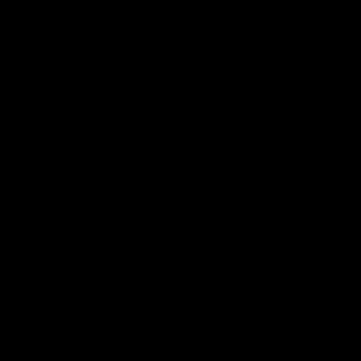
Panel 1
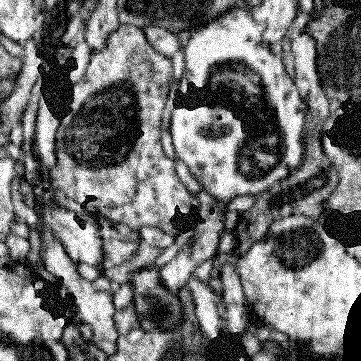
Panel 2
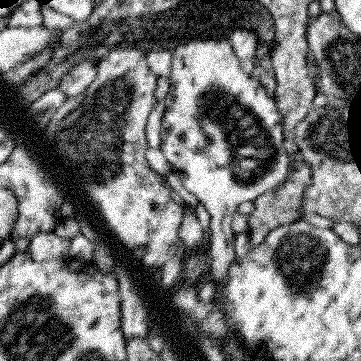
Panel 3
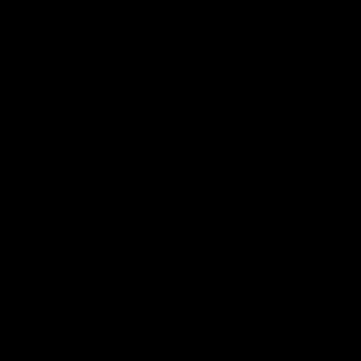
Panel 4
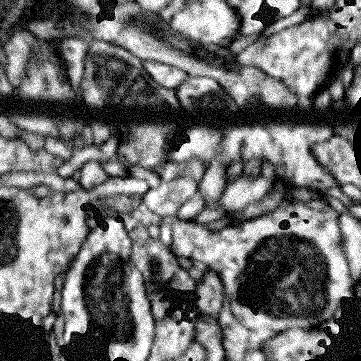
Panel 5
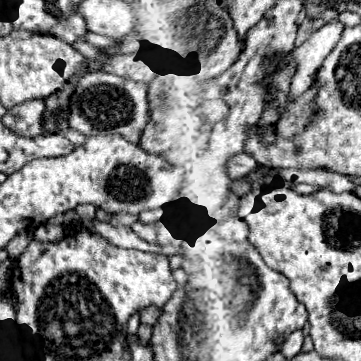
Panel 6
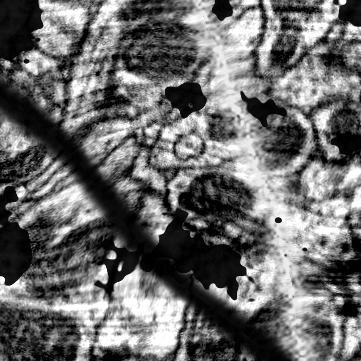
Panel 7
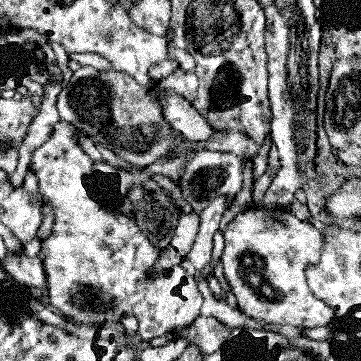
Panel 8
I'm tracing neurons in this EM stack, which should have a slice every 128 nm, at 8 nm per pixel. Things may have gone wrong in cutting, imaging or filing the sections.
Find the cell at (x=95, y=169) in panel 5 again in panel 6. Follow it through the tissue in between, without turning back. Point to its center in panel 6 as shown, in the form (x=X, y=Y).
(x=275, y=36)

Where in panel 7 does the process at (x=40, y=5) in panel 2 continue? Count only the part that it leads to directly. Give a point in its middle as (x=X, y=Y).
(x=244, y=35)

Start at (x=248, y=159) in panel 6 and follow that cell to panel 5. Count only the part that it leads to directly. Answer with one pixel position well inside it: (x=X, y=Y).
(x=62, y=148)

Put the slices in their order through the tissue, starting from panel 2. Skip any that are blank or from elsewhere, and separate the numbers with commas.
2, 3, 5, 6, 7, 8

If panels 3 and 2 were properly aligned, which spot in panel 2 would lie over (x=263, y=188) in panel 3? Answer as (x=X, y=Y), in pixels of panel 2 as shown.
(x=267, y=180)

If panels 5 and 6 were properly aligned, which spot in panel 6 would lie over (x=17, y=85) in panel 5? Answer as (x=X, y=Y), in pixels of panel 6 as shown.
(x=297, y=21)

